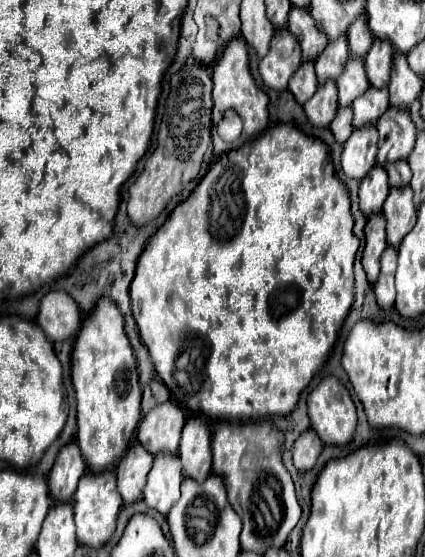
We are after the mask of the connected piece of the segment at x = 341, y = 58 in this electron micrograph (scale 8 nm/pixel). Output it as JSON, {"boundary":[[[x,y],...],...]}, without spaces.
{"boundary":[[[346,36],[330,40],[330,44],[326,46],[326,50],[316,60],[318,84],[324,84],[326,80],[336,80],[342,74],[348,58],[350,58],[350,54],[348,54]]]}

